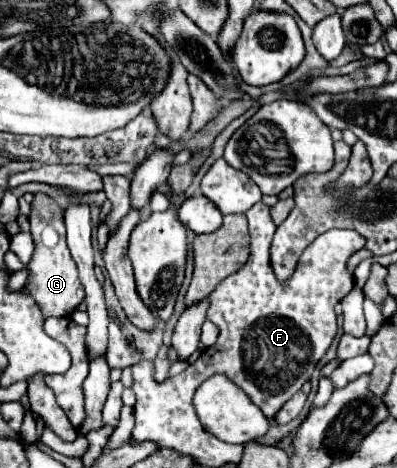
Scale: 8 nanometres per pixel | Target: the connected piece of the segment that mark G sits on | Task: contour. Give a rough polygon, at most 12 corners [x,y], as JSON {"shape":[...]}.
{"shape":[[35,193],[29,223],[35,253],[25,289],[45,317],[83,301],[63,241],[61,205]]}

